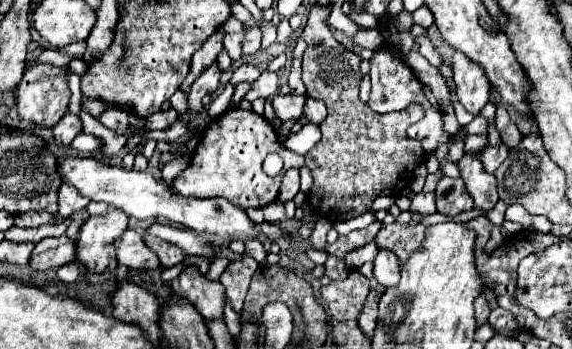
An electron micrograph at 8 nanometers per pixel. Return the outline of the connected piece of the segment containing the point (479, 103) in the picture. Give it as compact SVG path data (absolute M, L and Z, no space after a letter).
M454 53L452 59L454 69L454 83L456 83L456 97L460 105L472 113L478 115L480 109L490 101L490 83L484 75L484 69L466 59L462 53Z

